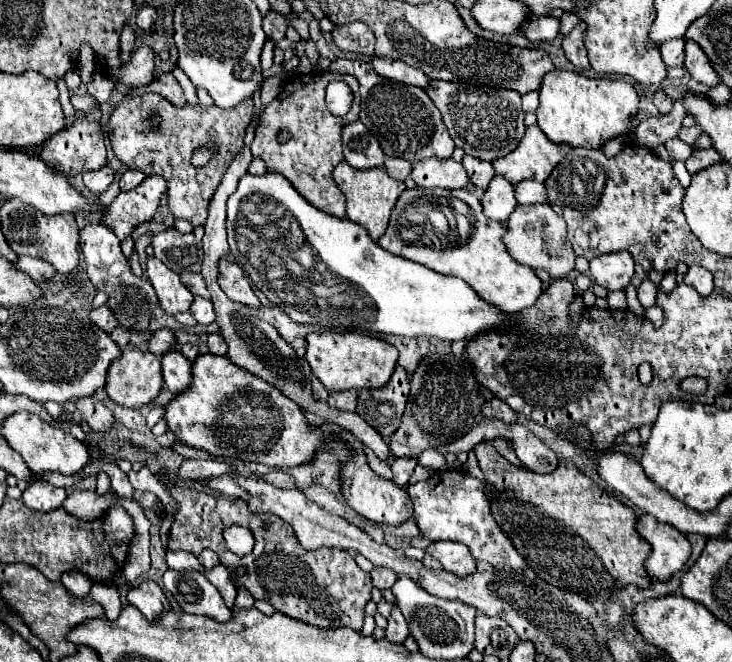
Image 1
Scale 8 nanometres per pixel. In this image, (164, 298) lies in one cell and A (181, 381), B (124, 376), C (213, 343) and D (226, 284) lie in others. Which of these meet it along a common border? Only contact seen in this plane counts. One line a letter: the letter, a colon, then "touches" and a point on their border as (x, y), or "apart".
A: apart
B: apart
C: apart
D: apart

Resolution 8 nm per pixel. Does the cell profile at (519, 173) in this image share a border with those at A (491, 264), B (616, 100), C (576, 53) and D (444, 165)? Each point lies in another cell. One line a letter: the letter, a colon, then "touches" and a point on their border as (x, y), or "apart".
A: apart
B: touches (550, 139)
C: apart
D: apart

